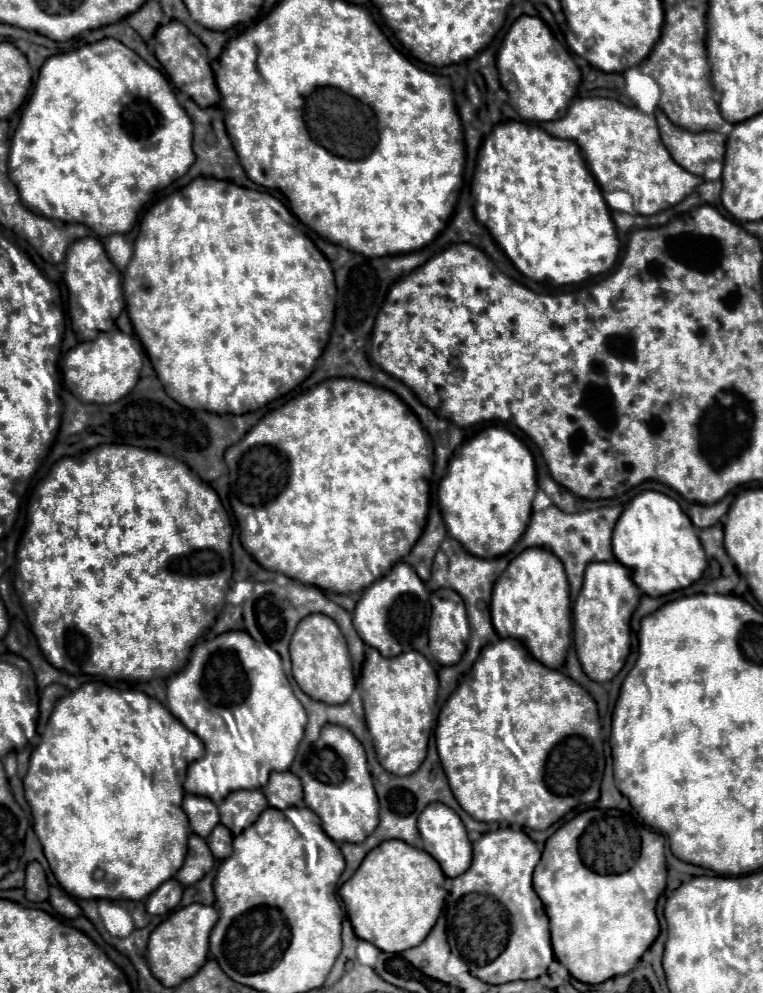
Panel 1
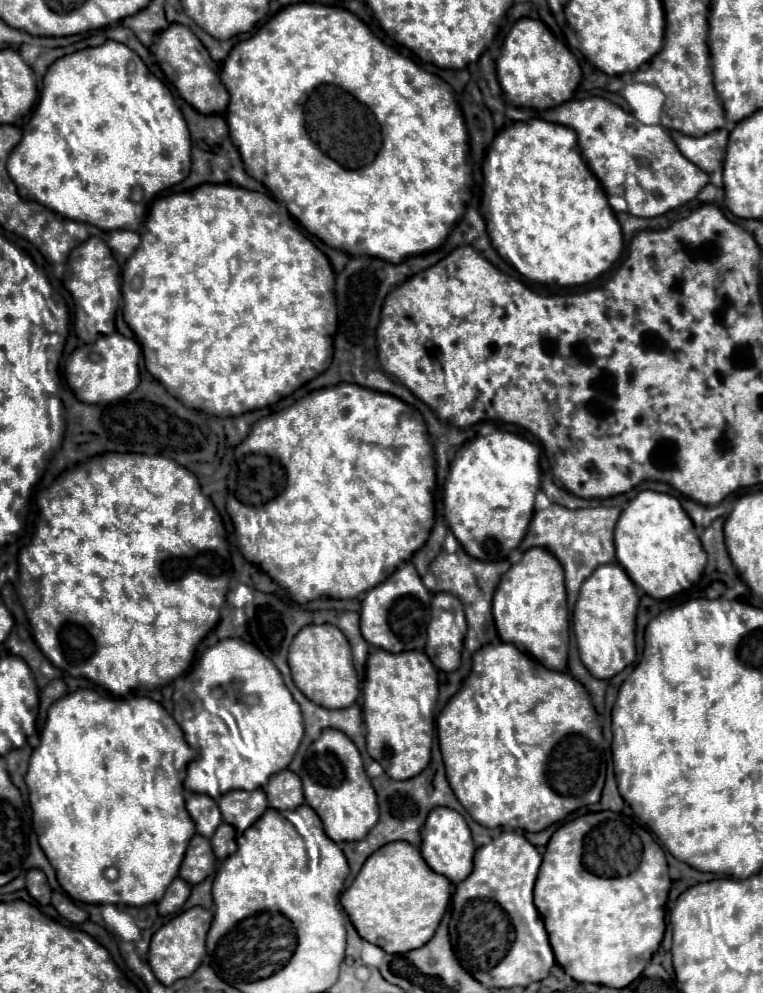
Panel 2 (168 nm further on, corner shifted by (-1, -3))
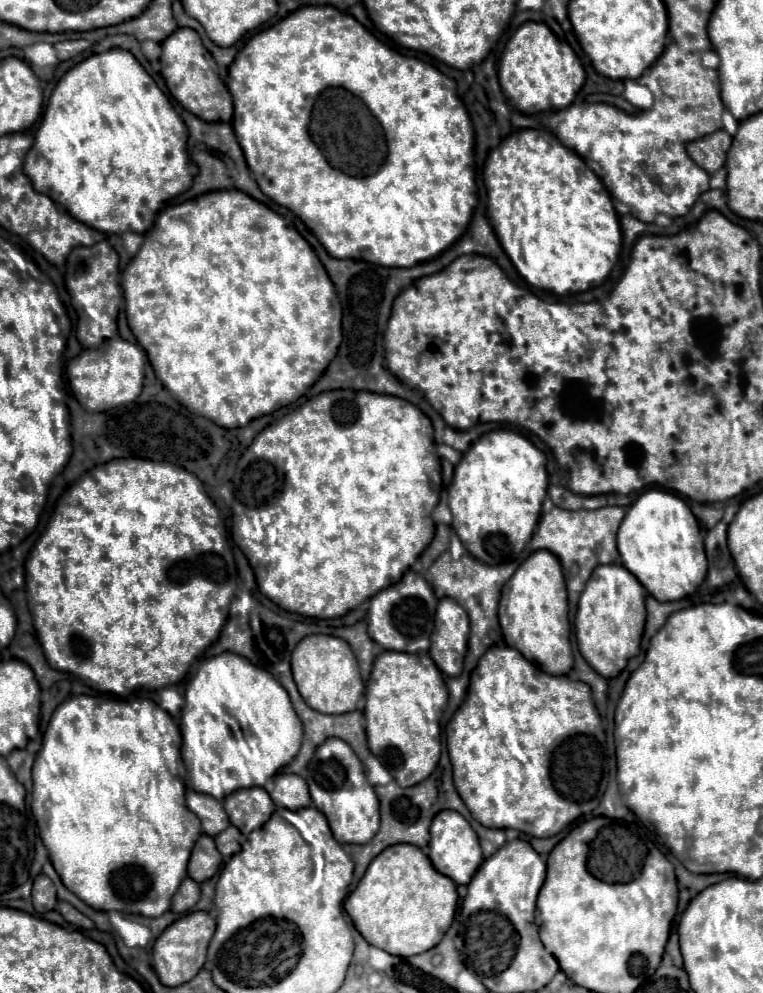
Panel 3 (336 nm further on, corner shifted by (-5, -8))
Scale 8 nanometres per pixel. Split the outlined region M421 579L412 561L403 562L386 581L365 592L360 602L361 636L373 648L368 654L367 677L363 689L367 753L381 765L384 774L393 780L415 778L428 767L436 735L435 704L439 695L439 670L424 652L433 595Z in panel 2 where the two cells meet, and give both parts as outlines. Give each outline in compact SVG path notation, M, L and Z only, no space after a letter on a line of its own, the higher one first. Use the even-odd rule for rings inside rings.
M406 561L386 581L363 594L360 602L360 632L373 649L384 649L387 653L411 650L424 652L433 595L421 579L412 561Z
M371 649L367 659L367 677L363 689L363 717L367 729L367 753L381 765L384 774L393 780L409 780L428 767L432 744L436 735L435 713L439 695L438 669L425 652L401 651L387 653L384 649Z

